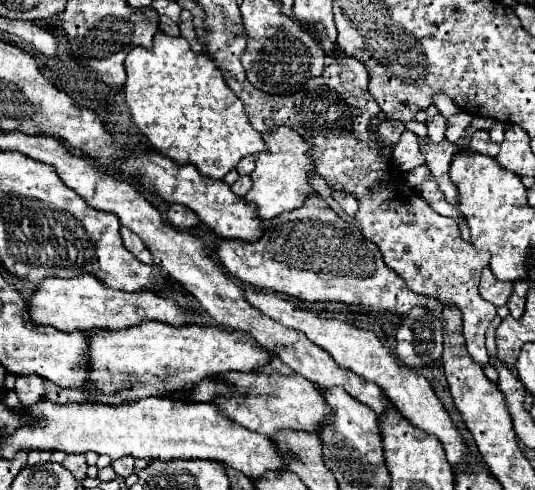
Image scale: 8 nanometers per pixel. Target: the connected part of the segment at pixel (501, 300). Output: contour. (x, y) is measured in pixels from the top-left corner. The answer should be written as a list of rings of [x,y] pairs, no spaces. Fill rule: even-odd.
[[[490,268],[482,270],[482,280],[480,280],[480,296],[488,300],[494,306],[504,306],[512,294],[512,282],[502,282],[494,278]]]

